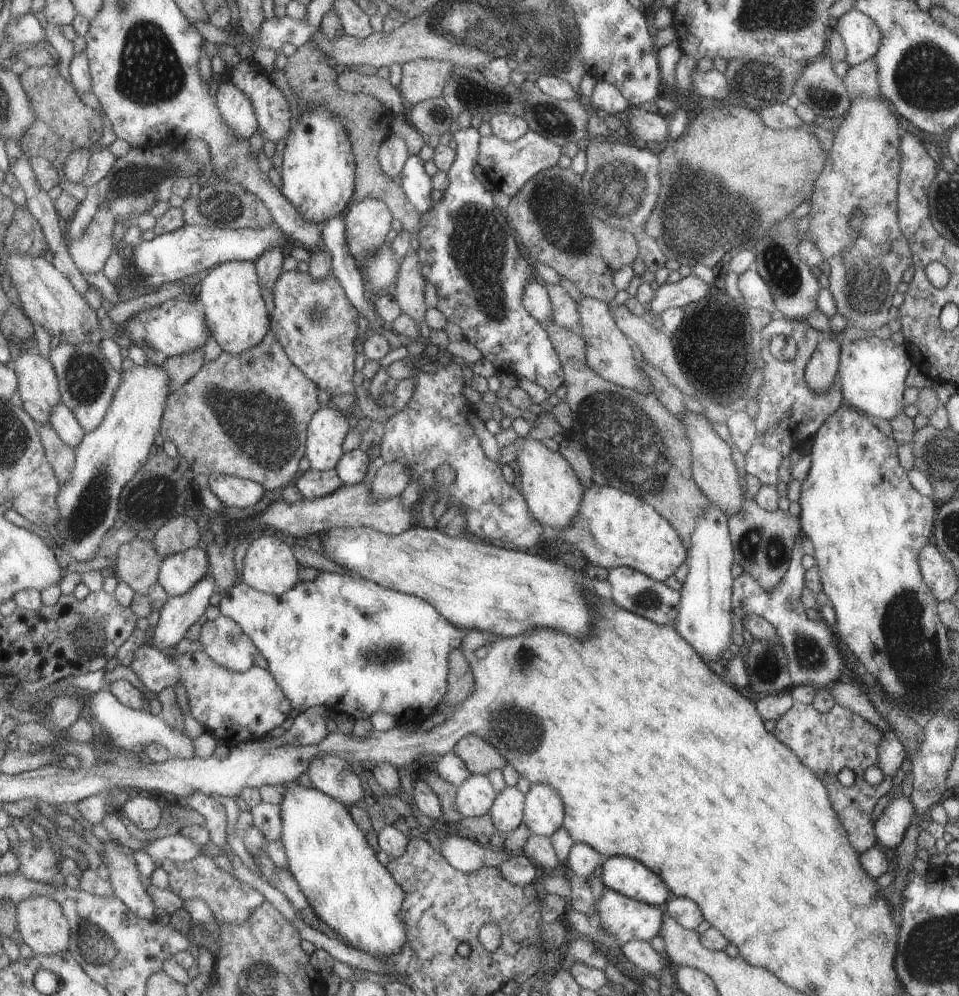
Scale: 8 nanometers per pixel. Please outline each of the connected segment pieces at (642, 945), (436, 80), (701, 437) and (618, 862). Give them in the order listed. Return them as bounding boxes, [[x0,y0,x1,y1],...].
[[621,941,665,979],[399,59,452,106],[679,411,747,517],[601,855,669,906]]

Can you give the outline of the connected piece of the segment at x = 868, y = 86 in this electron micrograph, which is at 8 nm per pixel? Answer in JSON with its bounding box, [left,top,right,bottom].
[842,59,880,100]

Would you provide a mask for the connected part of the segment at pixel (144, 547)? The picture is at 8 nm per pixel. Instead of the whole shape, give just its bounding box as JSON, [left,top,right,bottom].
[113,538,159,595]

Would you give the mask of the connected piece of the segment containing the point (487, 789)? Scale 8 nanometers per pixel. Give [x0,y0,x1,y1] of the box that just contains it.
[454,774,495,817]

